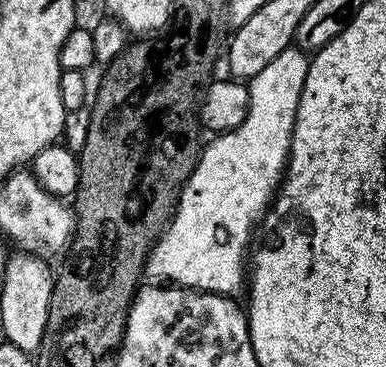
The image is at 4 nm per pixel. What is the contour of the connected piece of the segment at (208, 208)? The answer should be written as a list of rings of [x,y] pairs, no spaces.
[[[292,45],[287,48],[287,50],[283,51],[280,55],[277,57],[273,57],[273,61],[269,61],[269,65],[265,65],[265,69],[261,69],[261,73],[257,73],[255,76],[253,76],[250,81],[247,83],[247,88],[249,89],[249,113],[245,117],[245,121],[241,121],[241,125],[237,125],[237,129],[233,129],[232,131],[224,131],[222,133],[216,134],[214,136],[215,139],[212,141],[211,144],[204,146],[202,148],[201,154],[199,156],[199,163],[195,168],[193,169],[193,173],[189,177],[189,181],[187,184],[184,185],[183,187],[183,192],[181,193],[181,197],[179,198],[179,204],[175,206],[175,214],[172,215],[170,223],[167,225],[167,230],[163,232],[162,235],[159,236],[159,240],[155,243],[154,247],[151,249],[150,255],[147,257],[147,266],[145,268],[146,274],[148,276],[152,275],[153,278],[152,280],[159,281],[162,279],[159,279],[164,275],[165,278],[164,280],[170,281],[172,284],[178,285],[180,287],[191,287],[194,289],[194,291],[208,291],[209,293],[217,293],[218,295],[230,295],[232,297],[238,296],[238,291],[241,290],[242,292],[244,290],[243,287],[243,270],[246,269],[248,270],[249,267],[249,259],[247,263],[247,246],[250,245],[251,243],[251,234],[254,233],[255,227],[257,231],[257,224],[262,220],[263,216],[267,214],[270,205],[271,205],[271,200],[275,198],[275,192],[278,191],[279,189],[279,184],[287,170],[287,154],[291,152],[291,134],[293,133],[293,125],[295,124],[295,118],[297,117],[297,105],[301,101],[301,89],[305,85],[305,77],[307,76],[307,63],[305,62],[305,55],[303,59],[304,52],[300,50],[298,46]]]

